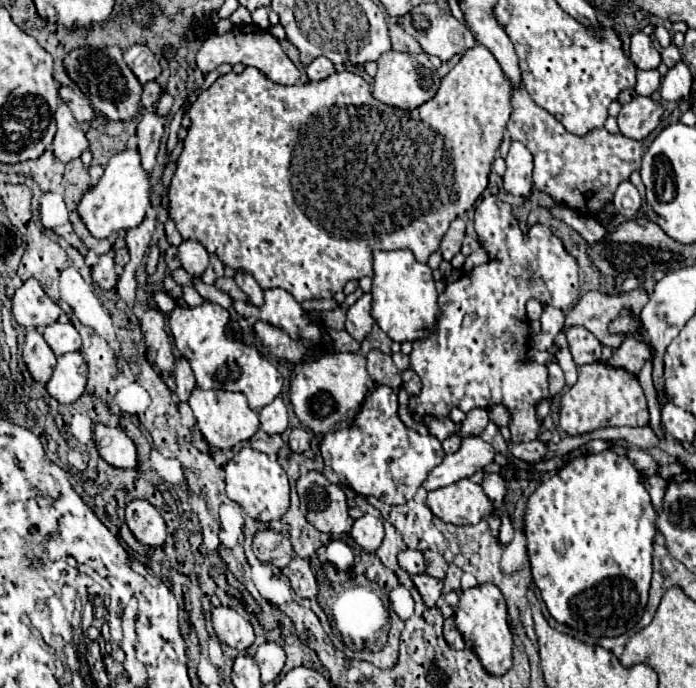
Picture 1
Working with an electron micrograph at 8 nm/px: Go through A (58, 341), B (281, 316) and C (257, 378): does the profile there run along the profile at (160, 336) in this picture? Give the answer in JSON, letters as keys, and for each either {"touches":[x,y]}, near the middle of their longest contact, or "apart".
{"A":"apart","B":"apart","C":{"touches":[172,340]}}

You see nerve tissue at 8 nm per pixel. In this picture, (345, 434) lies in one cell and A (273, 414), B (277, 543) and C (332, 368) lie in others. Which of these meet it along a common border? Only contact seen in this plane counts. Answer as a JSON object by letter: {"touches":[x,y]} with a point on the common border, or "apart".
{"A":"apart","B":"apart","C":{"touches":[353,415]}}

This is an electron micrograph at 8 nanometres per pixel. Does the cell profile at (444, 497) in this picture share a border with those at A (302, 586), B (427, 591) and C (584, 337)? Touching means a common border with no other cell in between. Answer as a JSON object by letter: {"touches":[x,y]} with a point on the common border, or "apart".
{"A":"apart","B":"apart","C":"apart"}

